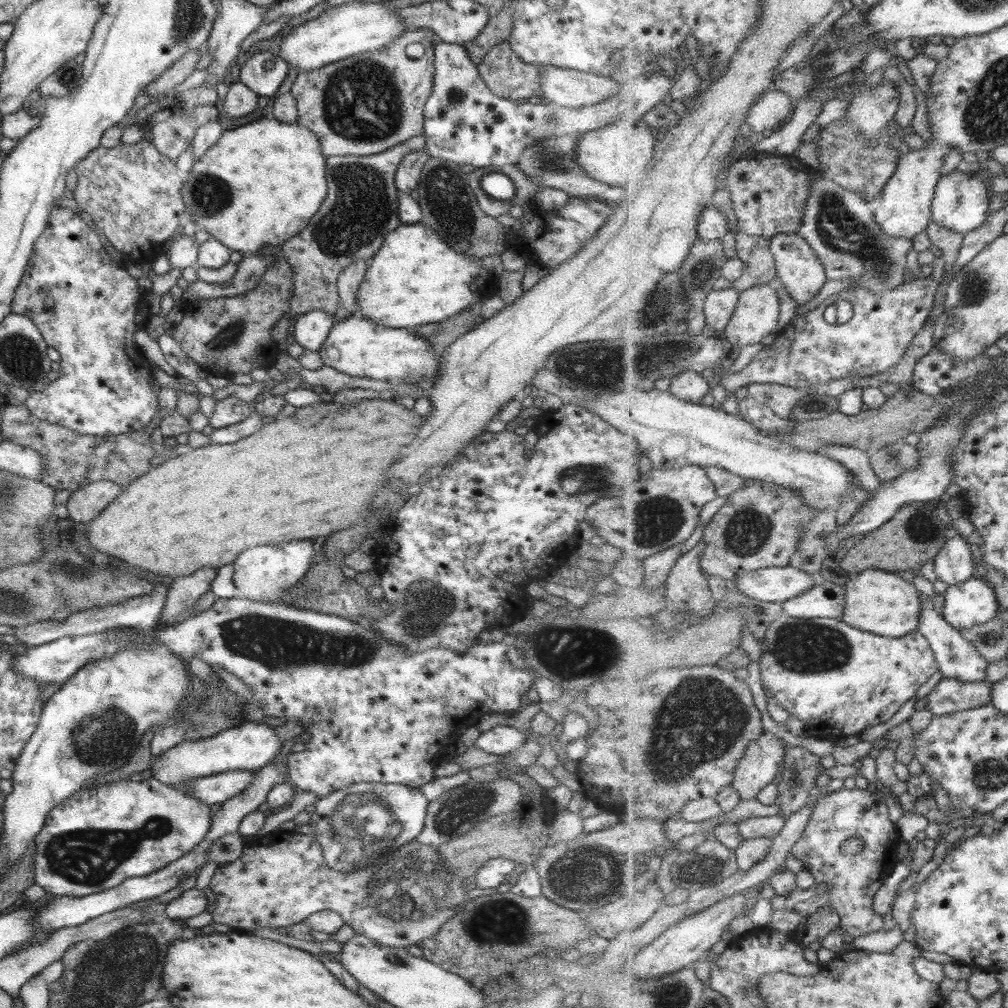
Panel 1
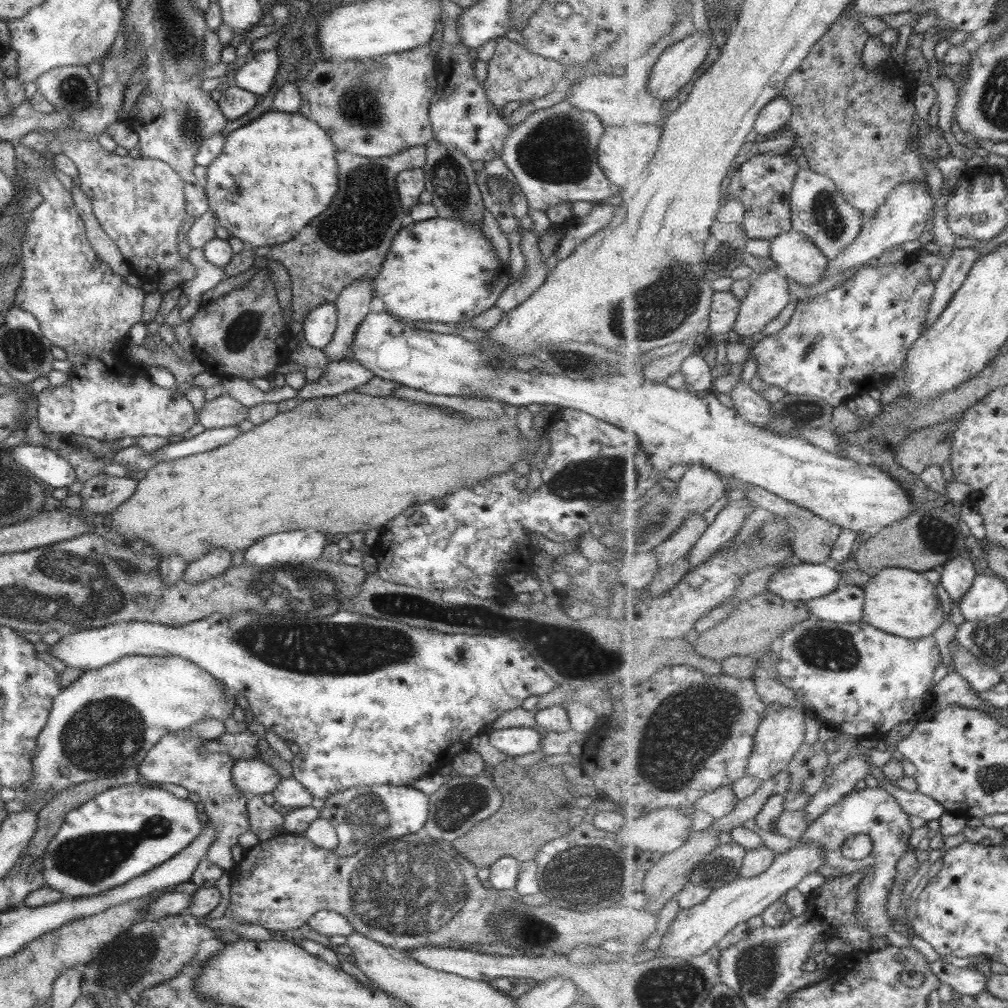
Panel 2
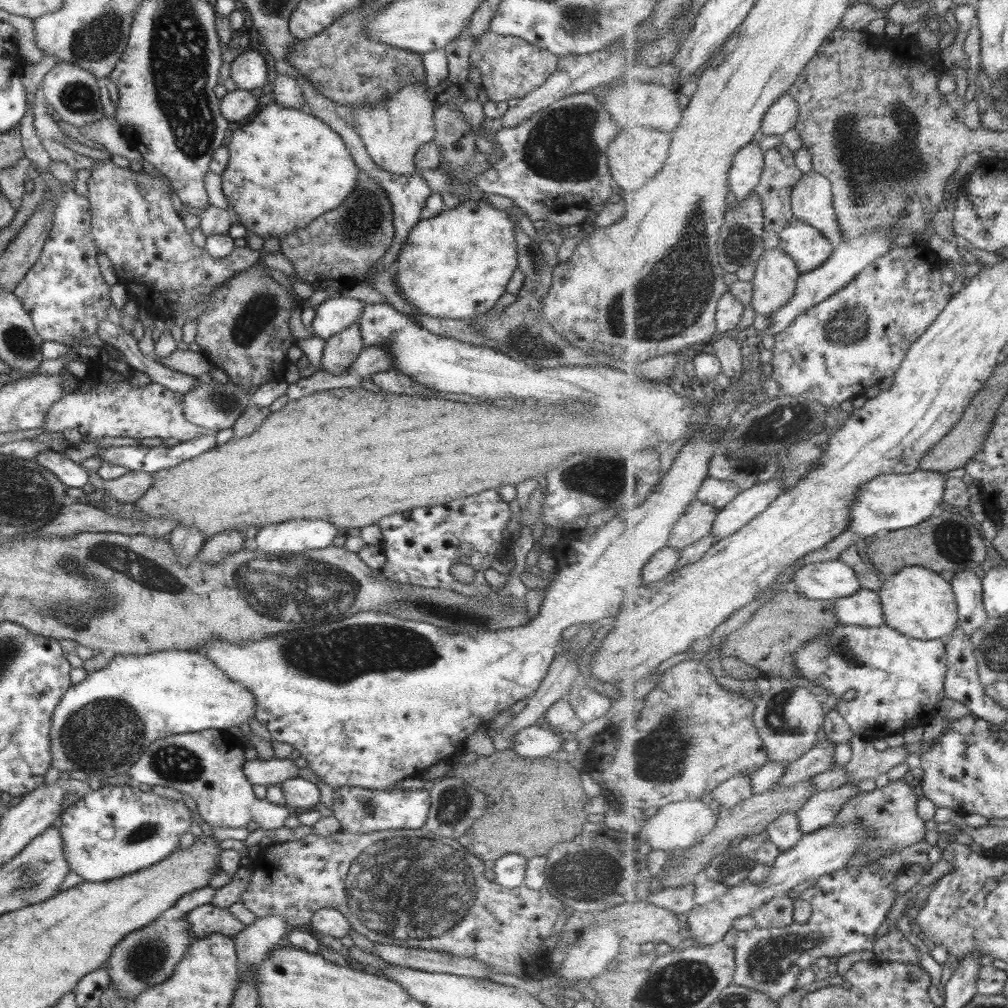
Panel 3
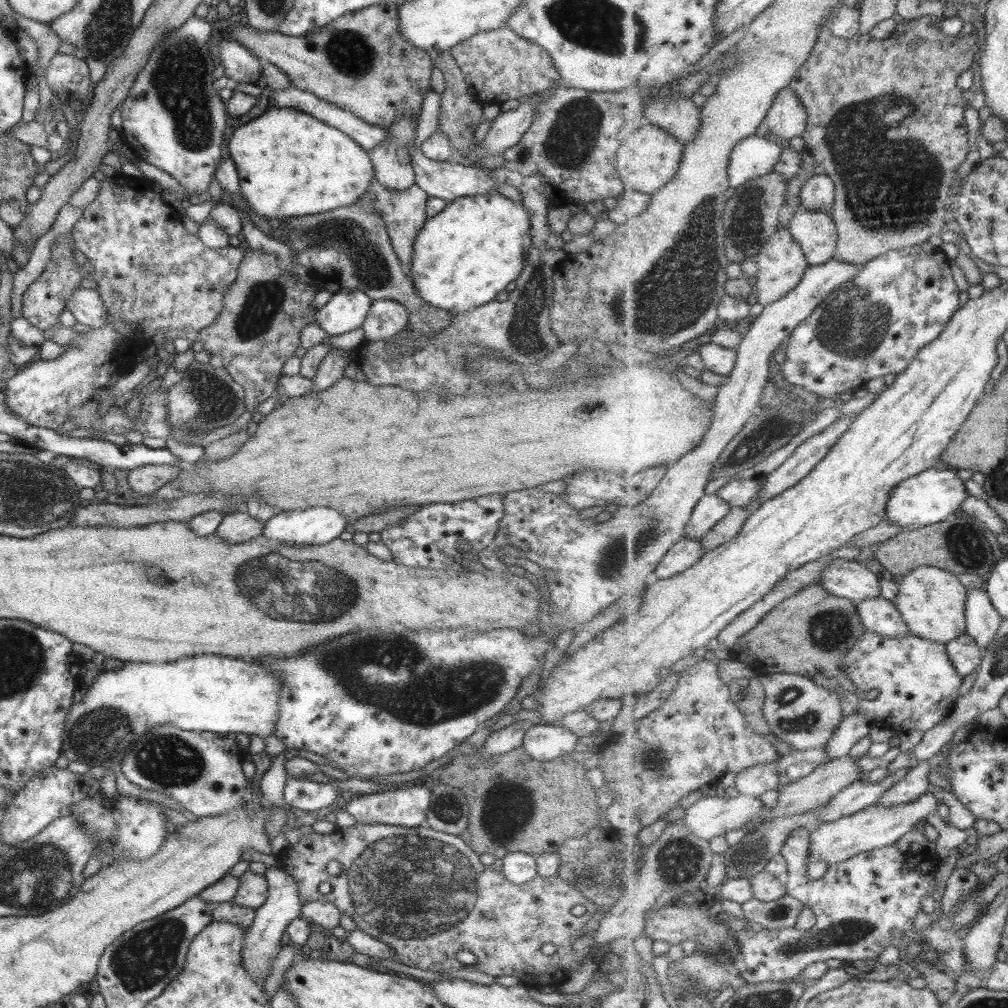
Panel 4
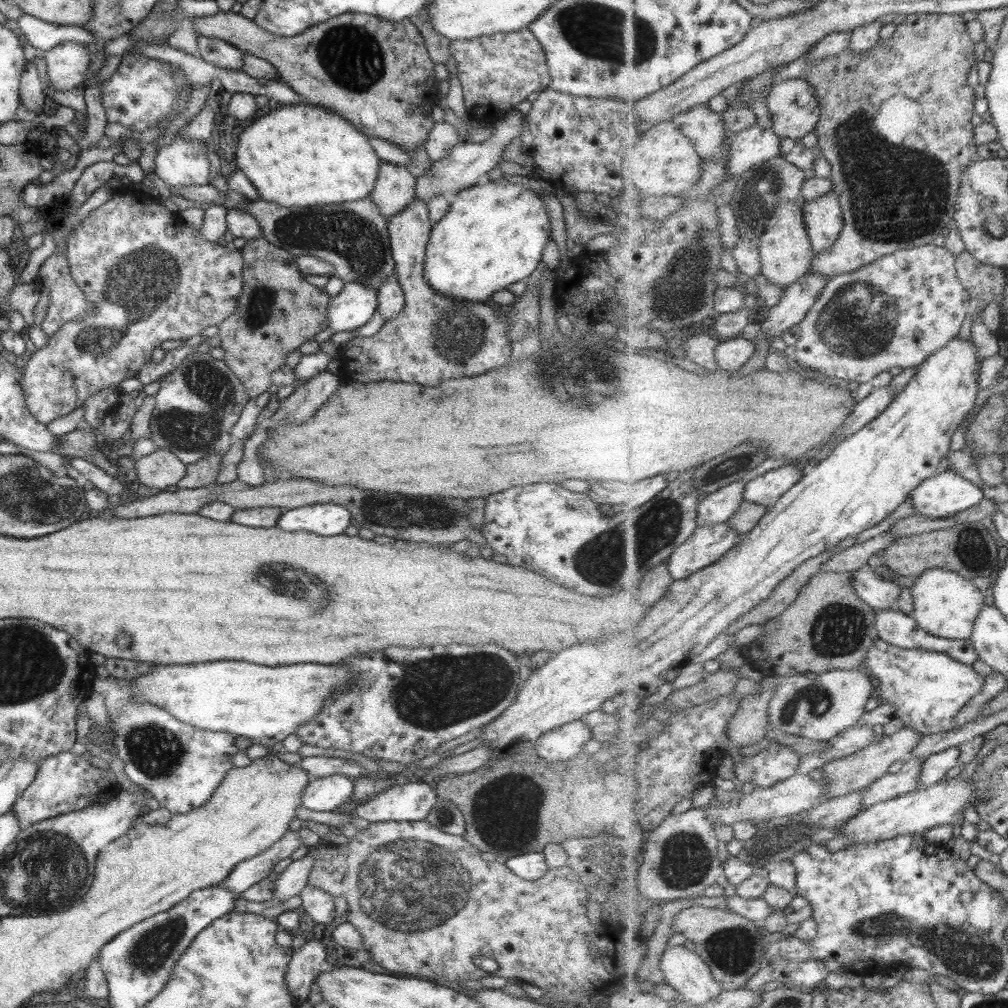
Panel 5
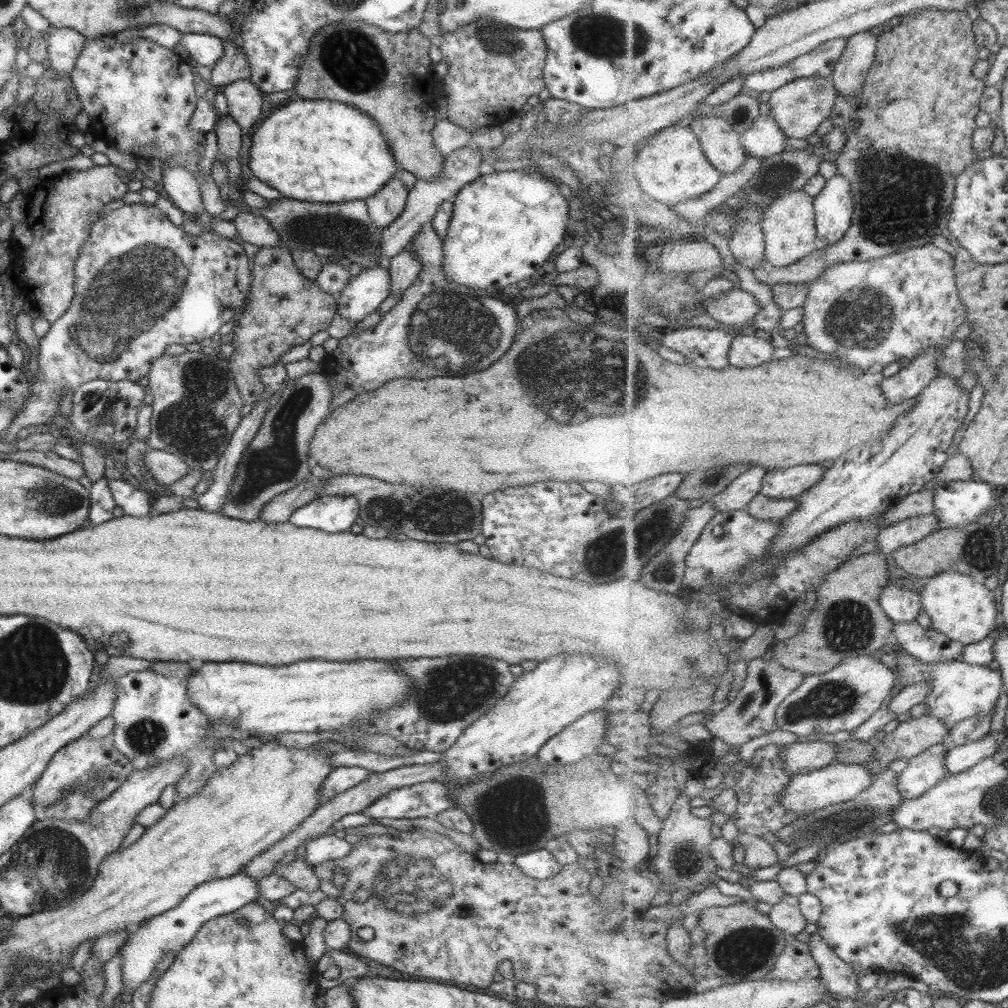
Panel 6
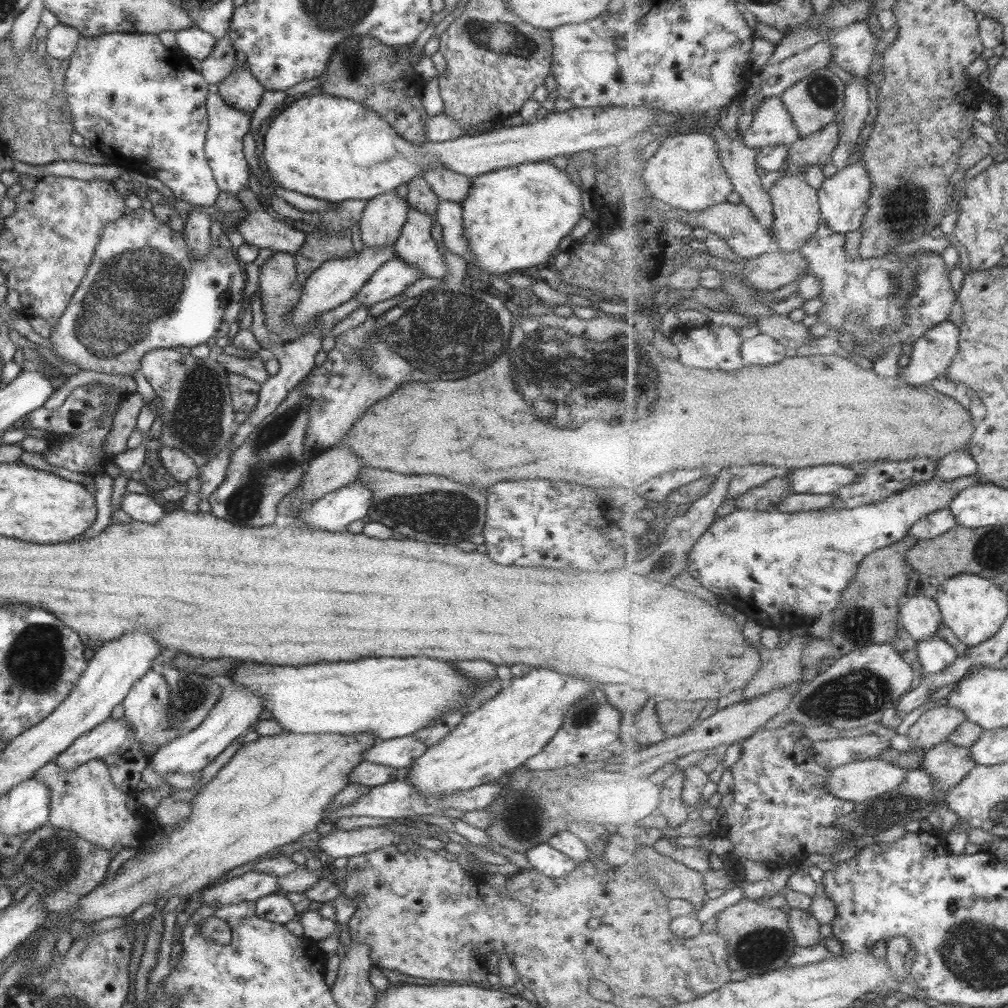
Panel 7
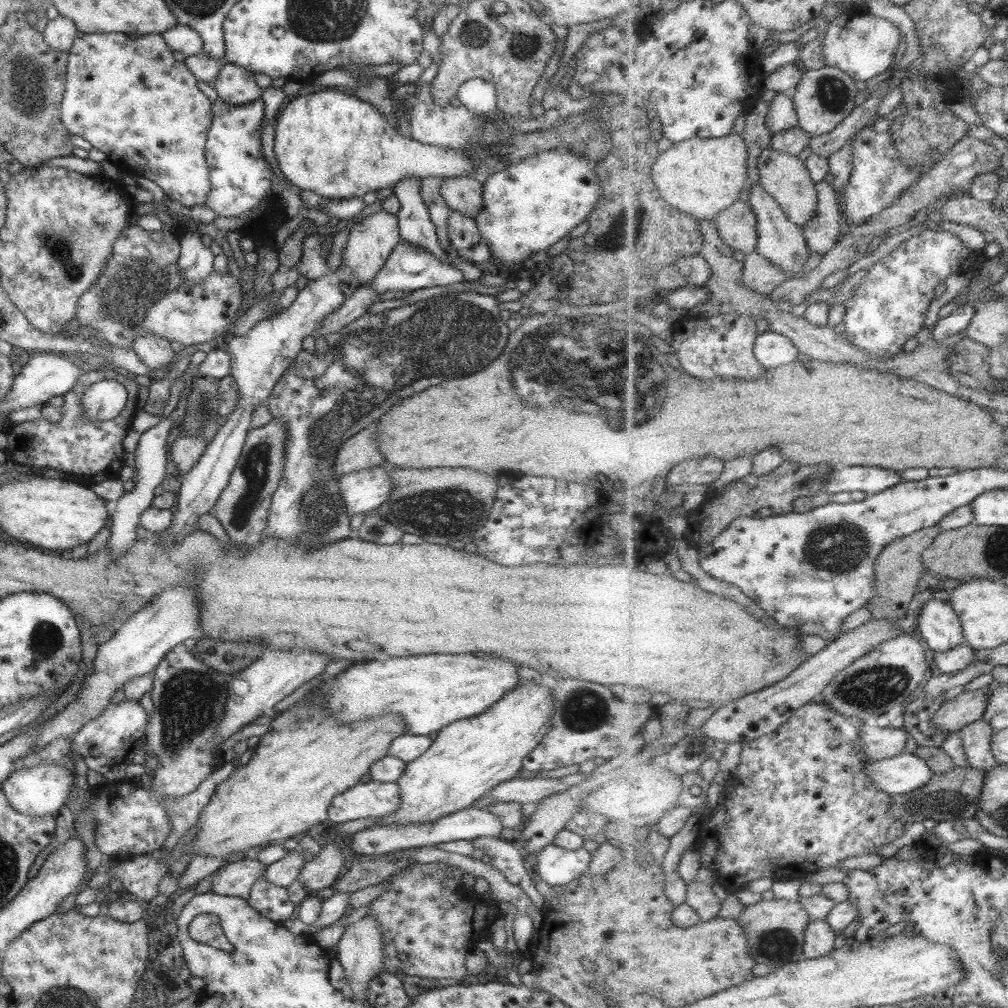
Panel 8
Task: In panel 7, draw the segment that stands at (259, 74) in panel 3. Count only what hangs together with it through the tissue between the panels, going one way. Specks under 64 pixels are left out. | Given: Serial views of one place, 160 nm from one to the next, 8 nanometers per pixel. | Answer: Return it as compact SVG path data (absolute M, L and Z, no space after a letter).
M195 26L174 33L177 52L193 64L207 58L216 43L215 37Z

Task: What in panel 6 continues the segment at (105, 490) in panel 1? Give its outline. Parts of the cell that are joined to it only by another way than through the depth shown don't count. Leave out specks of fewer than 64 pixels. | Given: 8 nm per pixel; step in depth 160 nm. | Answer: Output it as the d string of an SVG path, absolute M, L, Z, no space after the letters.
M148 448L143 460L145 468L154 478L155 483L163 486L165 489L173 484L173 482L179 481L179 478L189 469L180 458L166 450Z

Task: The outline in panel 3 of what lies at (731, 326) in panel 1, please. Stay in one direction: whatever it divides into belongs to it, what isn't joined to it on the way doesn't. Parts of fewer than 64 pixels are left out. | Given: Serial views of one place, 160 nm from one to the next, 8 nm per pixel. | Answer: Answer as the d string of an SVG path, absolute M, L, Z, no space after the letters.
M781 246L765 250L757 264L758 269L752 281L752 306L757 314L771 318L789 304L802 273L795 259Z

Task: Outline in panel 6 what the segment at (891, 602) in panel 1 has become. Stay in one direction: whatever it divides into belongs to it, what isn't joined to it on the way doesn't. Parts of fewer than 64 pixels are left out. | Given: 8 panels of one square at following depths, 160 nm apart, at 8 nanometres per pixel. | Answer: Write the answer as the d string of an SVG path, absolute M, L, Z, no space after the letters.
M942 572L929 578L921 595L924 611L933 621L932 628L964 645L985 640L1001 621L994 590L961 572Z

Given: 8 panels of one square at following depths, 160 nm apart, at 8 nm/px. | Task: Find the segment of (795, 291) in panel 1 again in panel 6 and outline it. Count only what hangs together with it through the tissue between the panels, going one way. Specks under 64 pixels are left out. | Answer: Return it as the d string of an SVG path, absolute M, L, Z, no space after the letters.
M836 174L815 198L818 238L823 245L833 245L845 238L855 216L852 182Z

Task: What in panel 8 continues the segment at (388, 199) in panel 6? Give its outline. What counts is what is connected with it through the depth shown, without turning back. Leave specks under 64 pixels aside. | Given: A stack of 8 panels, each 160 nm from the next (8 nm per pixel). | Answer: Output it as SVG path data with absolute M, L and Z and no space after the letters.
M380 209L375 214L358 221L350 231L345 248L341 251L342 259L337 270L355 275L357 284L367 285L373 276L383 268L385 259L391 254L393 248L399 243L399 230L396 216L387 214Z

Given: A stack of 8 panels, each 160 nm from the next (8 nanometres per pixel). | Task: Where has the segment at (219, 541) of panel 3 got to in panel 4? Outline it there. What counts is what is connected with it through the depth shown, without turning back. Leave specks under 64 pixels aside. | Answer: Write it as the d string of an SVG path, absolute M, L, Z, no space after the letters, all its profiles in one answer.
M244 509L223 514L214 535L229 544L237 544L261 535L263 520L250 517Z

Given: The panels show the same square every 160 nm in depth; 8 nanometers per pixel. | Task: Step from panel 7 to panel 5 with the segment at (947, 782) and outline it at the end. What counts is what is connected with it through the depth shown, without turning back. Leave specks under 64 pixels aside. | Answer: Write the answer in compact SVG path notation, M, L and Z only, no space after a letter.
M910 758L904 762L903 767L896 773L887 773L862 790L862 810L867 810L874 804L897 798L898 796L913 792L922 786L922 775L925 760Z

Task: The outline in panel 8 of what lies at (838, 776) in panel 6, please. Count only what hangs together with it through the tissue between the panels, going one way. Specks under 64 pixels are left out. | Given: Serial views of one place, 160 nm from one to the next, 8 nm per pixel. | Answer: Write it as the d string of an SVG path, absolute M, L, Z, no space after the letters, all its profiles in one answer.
M913 753L875 761L867 766L866 772L881 792L893 795L913 792L935 774L925 759Z

